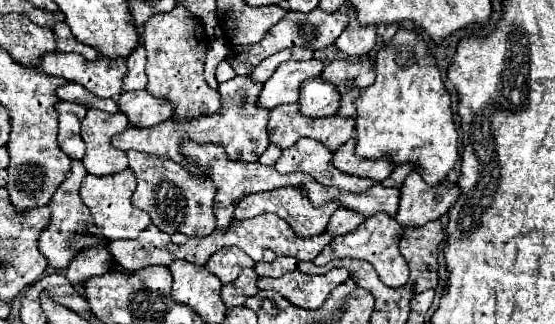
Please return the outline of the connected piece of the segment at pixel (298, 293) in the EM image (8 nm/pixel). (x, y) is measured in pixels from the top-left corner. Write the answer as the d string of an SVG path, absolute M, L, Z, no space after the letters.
M333 268L321 276L307 276L303 272L289 272L281 278L257 278L259 290L275 290L299 308L319 308L329 292L345 282L349 272L345 268Z

